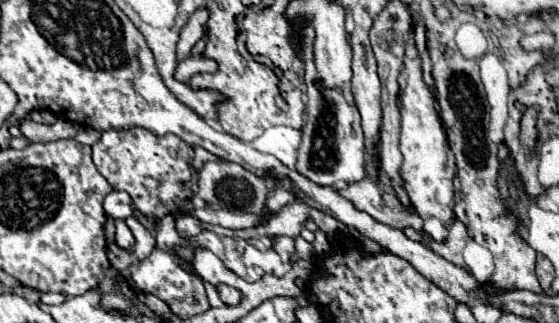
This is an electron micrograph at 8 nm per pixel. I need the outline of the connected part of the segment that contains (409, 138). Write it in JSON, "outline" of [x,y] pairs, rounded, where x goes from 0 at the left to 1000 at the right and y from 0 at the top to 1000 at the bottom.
{"outline":[[[750,173],[725,180],[725,211],[714,235],[710,328],[714,328],[714,353],[717,353],[714,458],[721,477],[721,508],[717,508],[721,582],[728,588],[728,607],[735,619],[742,656],[753,675],[778,669],[800,706],[807,693],[807,675],[814,675],[814,663],[807,650],[807,625],[810,625],[810,601],[814,601],[814,582],[810,582],[814,539],[803,508],[803,483],[800,483],[800,458],[796,458],[792,384],[775,328],[771,279],[757,248],[757,211],[753,211]]]}

